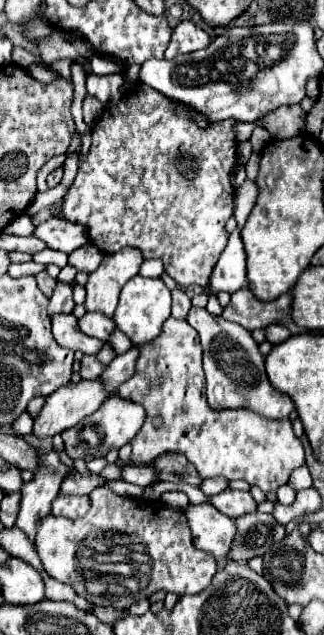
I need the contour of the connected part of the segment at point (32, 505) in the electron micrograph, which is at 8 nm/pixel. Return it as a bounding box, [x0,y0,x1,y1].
[16,449,68,539]

